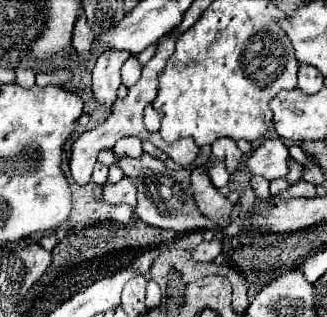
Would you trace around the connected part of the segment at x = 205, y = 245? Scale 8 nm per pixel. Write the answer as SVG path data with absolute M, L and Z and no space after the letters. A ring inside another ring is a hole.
M219 240L201 242L197 248L191 250L191 260L195 260L195 262L211 262L219 252L221 252L221 242Z

